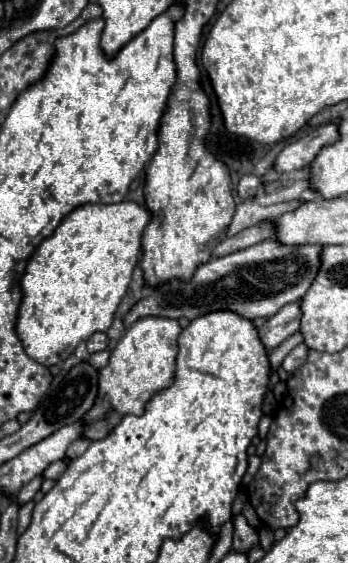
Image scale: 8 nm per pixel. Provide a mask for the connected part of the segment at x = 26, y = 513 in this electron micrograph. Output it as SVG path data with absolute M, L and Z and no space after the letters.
M27 502L27 504L23 504L23 506L21 506L21 510L19 510L19 526L17 526L17 532L19 532L19 534L23 534L23 532L27 530L29 522L31 522L33 506L35 506L33 502Z

